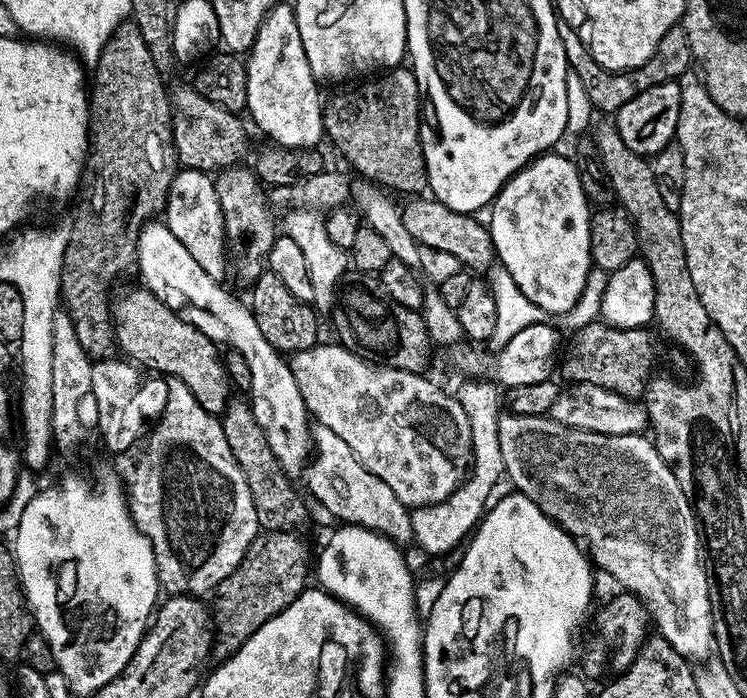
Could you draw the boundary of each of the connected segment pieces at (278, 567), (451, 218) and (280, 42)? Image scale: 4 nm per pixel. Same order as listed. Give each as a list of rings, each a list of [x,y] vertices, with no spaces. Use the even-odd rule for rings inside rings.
[[[274,532],[271,534],[258,534],[254,538],[251,549],[242,558],[242,562],[240,562],[235,570],[232,571],[231,574],[229,574],[229,576],[227,576],[225,580],[223,580],[214,590],[214,597],[216,596],[216,598],[214,602],[212,601],[212,613],[214,628],[217,634],[215,635],[213,643],[213,659],[218,662],[223,662],[229,657],[233,656],[238,649],[241,649],[242,646],[245,645],[246,639],[250,638],[251,634],[254,634],[254,632],[258,630],[258,627],[268,622],[272,616],[277,616],[278,613],[281,612],[283,608],[294,598],[298,598],[300,593],[303,592],[306,587],[304,575],[306,575],[307,572],[309,575],[310,560],[308,564],[308,548],[306,545],[304,545],[304,540],[302,537],[300,537],[300,534],[297,534],[296,532]]]
[[[412,198],[408,205],[403,205],[402,222],[406,222],[406,230],[418,243],[425,244],[438,250],[446,250],[446,254],[454,254],[458,262],[465,269],[471,270],[476,274],[484,274],[491,264],[497,263],[496,251],[492,235],[488,232],[487,223],[476,221],[475,215],[450,210],[444,203],[435,198],[420,200],[424,198]],[[473,268],[473,269],[472,269]]]
[[[277,2],[264,21],[260,23],[260,29],[256,35],[250,51],[246,56],[248,66],[248,95],[247,115],[252,115],[252,120],[265,132],[269,141],[281,144],[284,148],[314,148],[325,139],[324,109],[318,81],[312,76],[310,62],[306,62],[306,50],[302,50],[302,38],[298,34],[298,22],[296,10],[291,3]]]

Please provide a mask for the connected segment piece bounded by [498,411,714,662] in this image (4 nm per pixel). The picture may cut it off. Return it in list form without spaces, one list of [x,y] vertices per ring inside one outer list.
[[[505,411],[498,418],[498,446],[502,446],[502,462],[507,479],[512,479],[511,487],[515,491],[521,492],[526,498],[530,498],[530,502],[538,505],[554,523],[565,528],[576,541],[583,545],[599,571],[601,568],[602,571],[609,572],[621,584],[619,587],[623,591],[636,595],[648,608],[655,631],[666,642],[670,642],[670,646],[674,646],[674,650],[678,650],[678,654],[682,654],[684,659],[689,662],[704,659],[707,661],[709,659],[707,656],[713,655],[714,652],[714,637],[712,635],[712,607],[710,606],[708,575],[704,569],[704,554],[700,543],[700,526],[696,522],[696,512],[692,508],[692,503],[686,498],[678,478],[674,478],[670,466],[658,454],[655,443],[644,434],[639,436],[594,434],[566,426],[562,422],[552,419],[551,415],[531,416],[530,414],[514,414]]]

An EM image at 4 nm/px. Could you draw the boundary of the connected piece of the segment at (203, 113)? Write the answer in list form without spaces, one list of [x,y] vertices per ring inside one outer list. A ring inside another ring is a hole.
[[[195,86],[188,88],[173,87],[172,98],[172,137],[176,147],[176,159],[183,167],[198,168],[201,172],[215,174],[222,168],[235,168],[248,152],[248,132],[244,129],[241,117],[230,110],[222,110],[222,106],[214,106],[210,98],[202,98]]]

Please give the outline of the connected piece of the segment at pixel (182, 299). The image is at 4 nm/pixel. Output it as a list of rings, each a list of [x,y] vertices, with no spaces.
[[[148,222],[140,229],[140,237],[136,243],[136,268],[142,279],[143,287],[149,288],[152,293],[170,310],[178,314],[190,326],[202,330],[206,338],[210,338],[217,346],[227,346],[238,350],[242,358],[246,358],[250,366],[250,386],[247,391],[250,393],[250,403],[254,410],[254,418],[258,418],[258,426],[262,426],[262,434],[266,434],[266,442],[270,442],[270,450],[274,450],[274,458],[282,466],[282,470],[288,476],[299,477],[306,468],[306,461],[311,457],[314,449],[312,447],[312,424],[308,415],[308,408],[304,404],[302,394],[298,390],[298,382],[292,373],[291,363],[275,348],[266,342],[262,330],[258,330],[258,322],[254,318],[251,307],[240,300],[235,300],[226,289],[220,285],[221,281],[215,276],[206,274],[198,262],[194,262],[194,257],[190,255],[190,250],[170,234],[168,225],[163,222]]]

